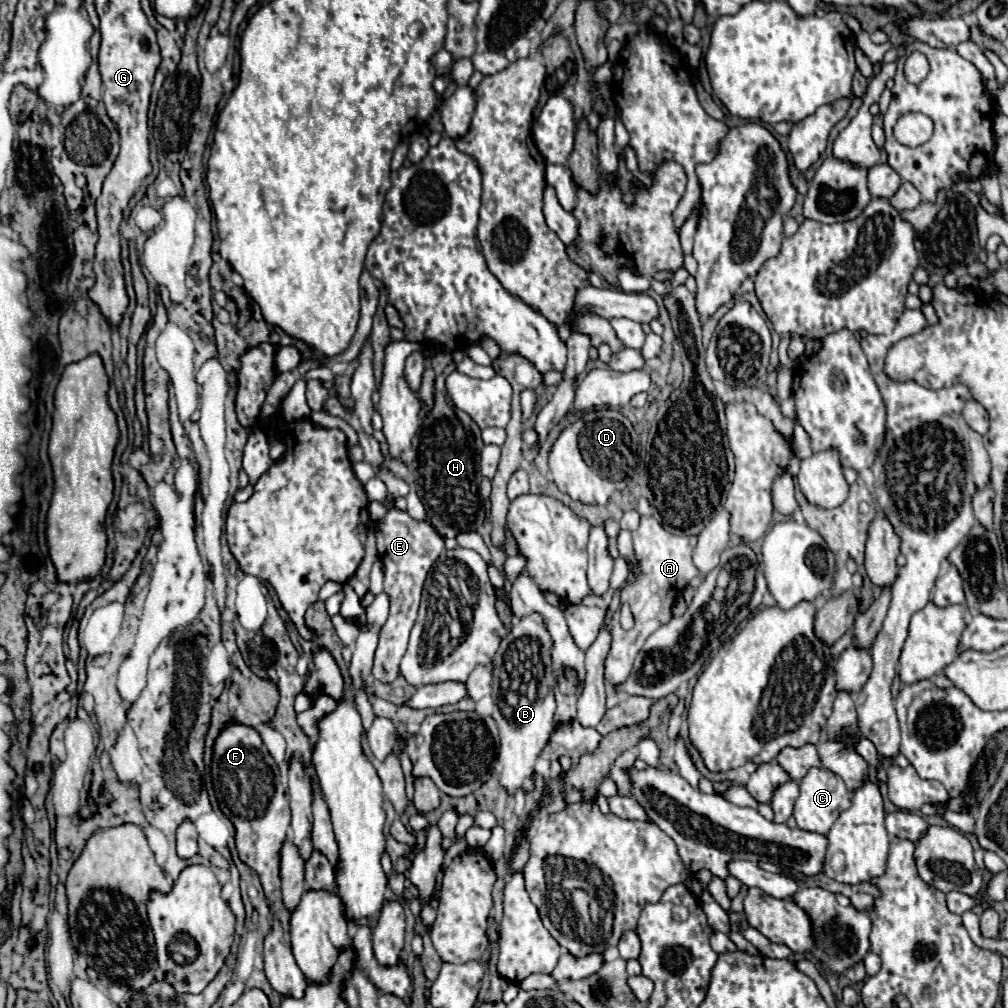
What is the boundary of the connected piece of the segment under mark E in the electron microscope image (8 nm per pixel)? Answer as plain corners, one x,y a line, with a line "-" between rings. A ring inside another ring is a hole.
389,510
387,516
381,522
377,522
375,534
379,558
385,570
385,592
391,598
391,612
387,622
379,630
379,644
375,650
371,674
375,680
389,684
399,676
399,662
407,652
407,640
417,618
417,608
427,572
439,558
439,554
445,550
445,544
439,532
429,522
417,522
407,512
399,510

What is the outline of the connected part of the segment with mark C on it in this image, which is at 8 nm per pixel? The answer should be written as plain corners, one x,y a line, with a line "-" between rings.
811,768
807,772
807,776
799,782
799,786
801,786
801,796
795,802
793,816
797,820
797,826
803,830
809,830
809,832
819,832
819,834
829,832
829,828
833,826
837,816
845,808
849,808
851,798
853,798
853,794
845,788
843,780
837,774
829,772
827,768

